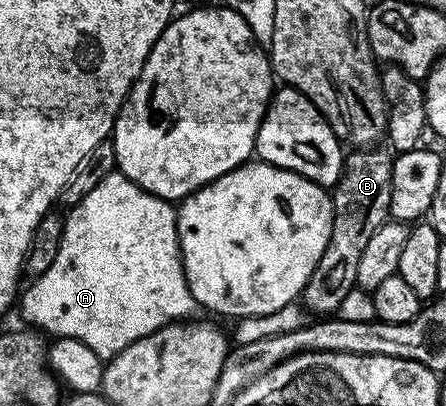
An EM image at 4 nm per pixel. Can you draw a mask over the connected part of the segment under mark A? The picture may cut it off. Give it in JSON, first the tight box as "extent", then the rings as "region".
{"extent":[19,172,198,360],"region":[[[119,172],[106,176],[99,184],[95,185],[95,188],[91,192],[83,196],[81,203],[68,211],[65,218],[63,236],[59,244],[59,256],[55,256],[55,261],[52,262],[51,268],[47,268],[47,272],[43,272],[40,278],[32,279],[28,284],[30,286],[27,287],[28,285],[26,285],[24,287],[23,293],[19,298],[19,310],[21,306],[22,316],[29,321],[26,323],[30,327],[44,332],[46,335],[53,334],[52,336],[56,336],[57,338],[74,338],[75,340],[79,340],[83,344],[87,344],[87,348],[94,350],[102,360],[112,358],[114,354],[117,354],[121,350],[126,350],[131,344],[135,344],[135,340],[147,336],[159,328],[169,326],[172,322],[188,319],[192,315],[189,313],[192,310],[196,311],[198,309],[197,301],[193,299],[189,291],[189,285],[185,279],[185,269],[181,263],[181,245],[179,244],[177,212],[174,203],[163,200],[159,196],[155,196],[151,192],[139,188],[139,184],[127,180],[127,176],[123,176]]]}

